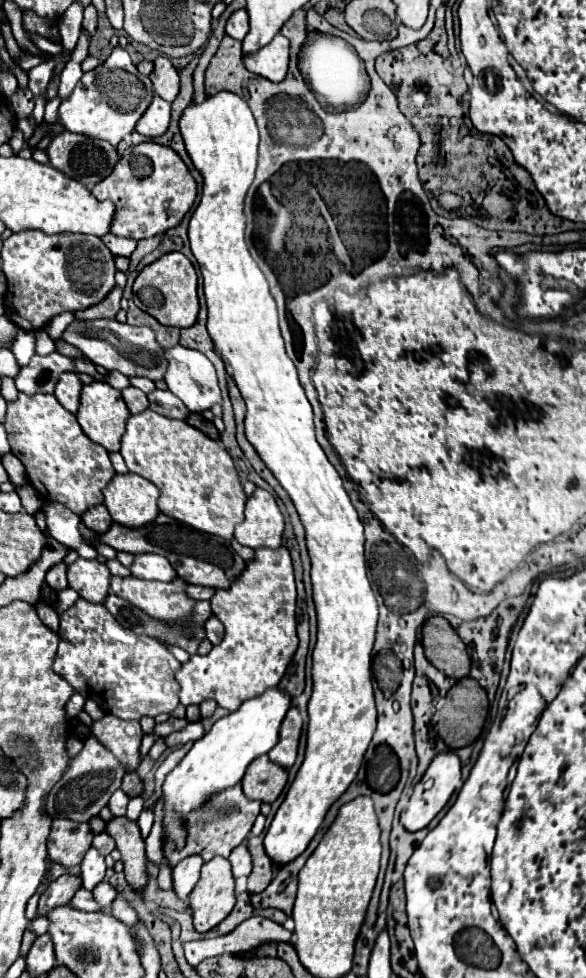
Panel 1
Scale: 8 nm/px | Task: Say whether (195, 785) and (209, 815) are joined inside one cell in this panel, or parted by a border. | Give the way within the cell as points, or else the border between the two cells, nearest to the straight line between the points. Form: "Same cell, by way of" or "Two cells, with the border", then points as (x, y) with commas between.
Two cells, with the border (164, 844), (173, 843), (178, 850), (185, 848), (188, 839), (187, 817), (192, 812), (203, 808), (216, 794), (241, 785)

